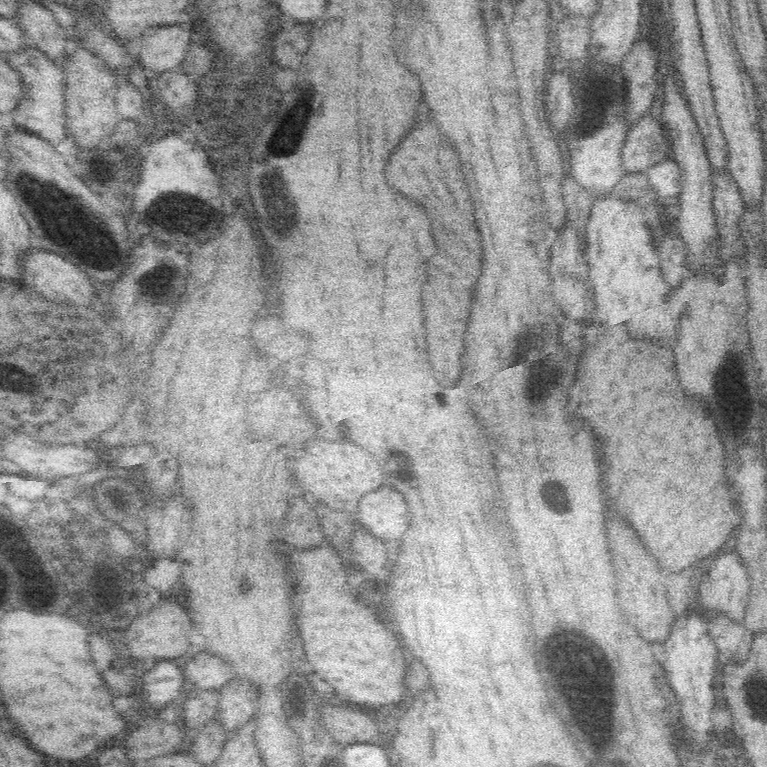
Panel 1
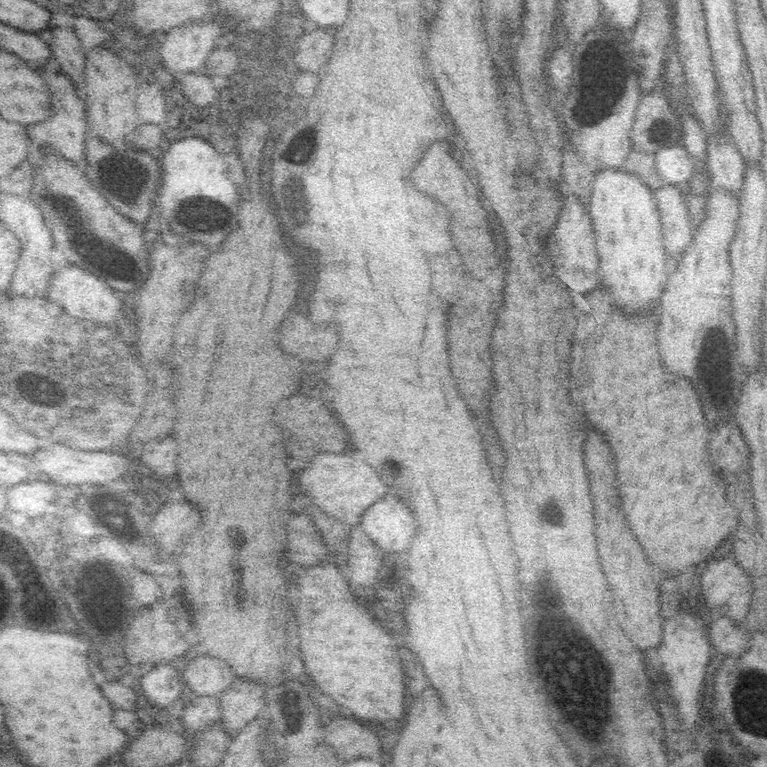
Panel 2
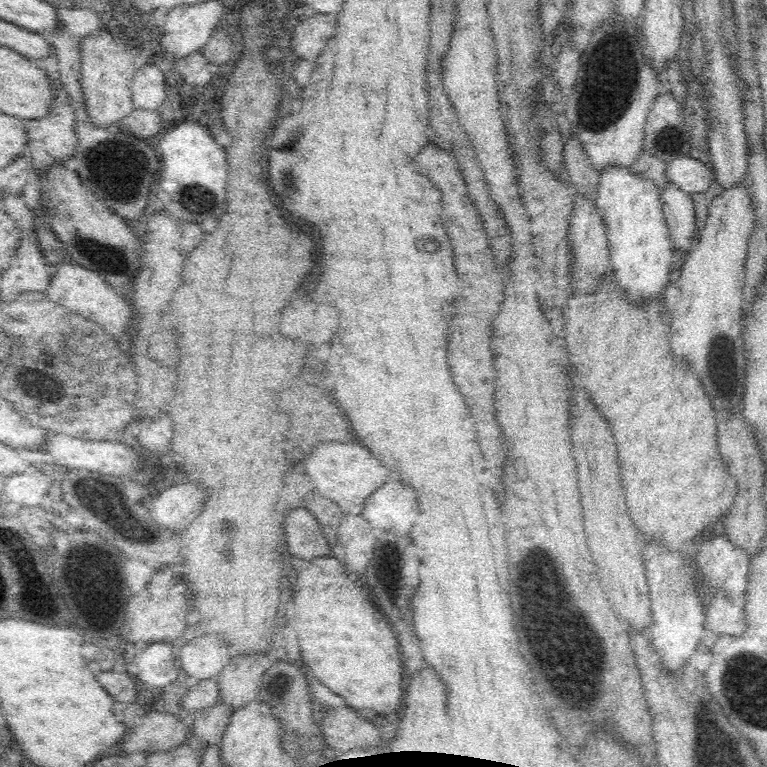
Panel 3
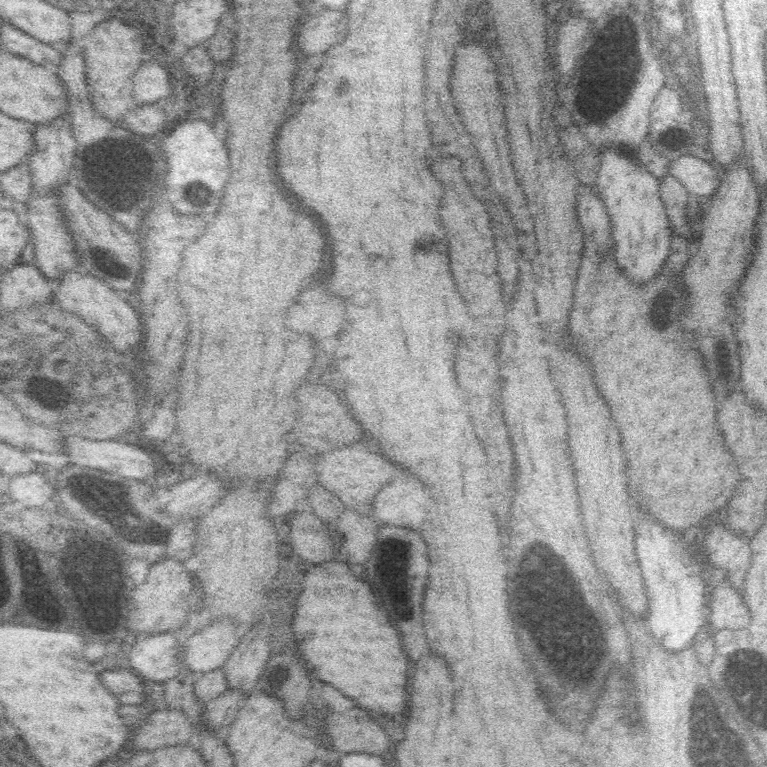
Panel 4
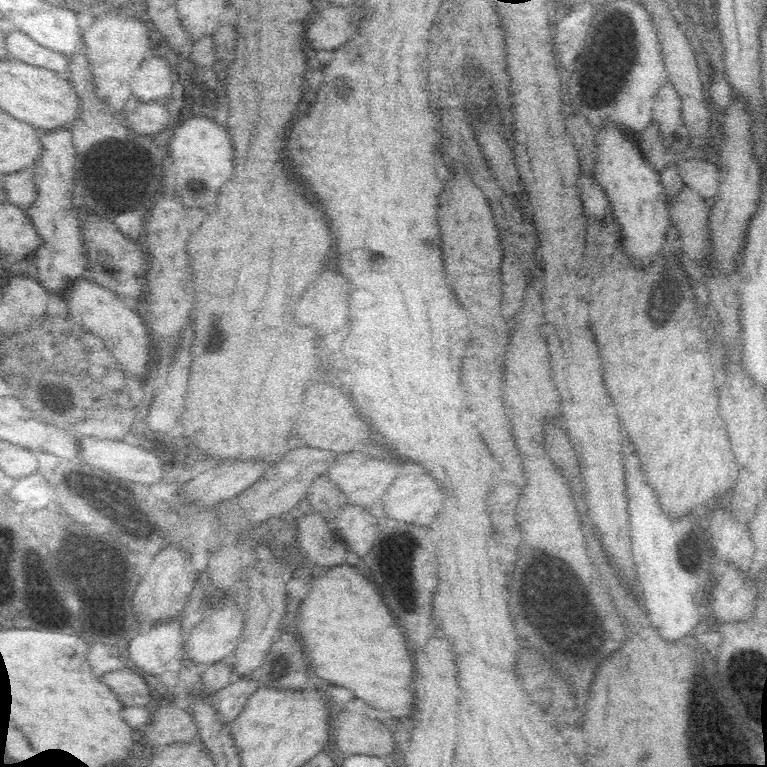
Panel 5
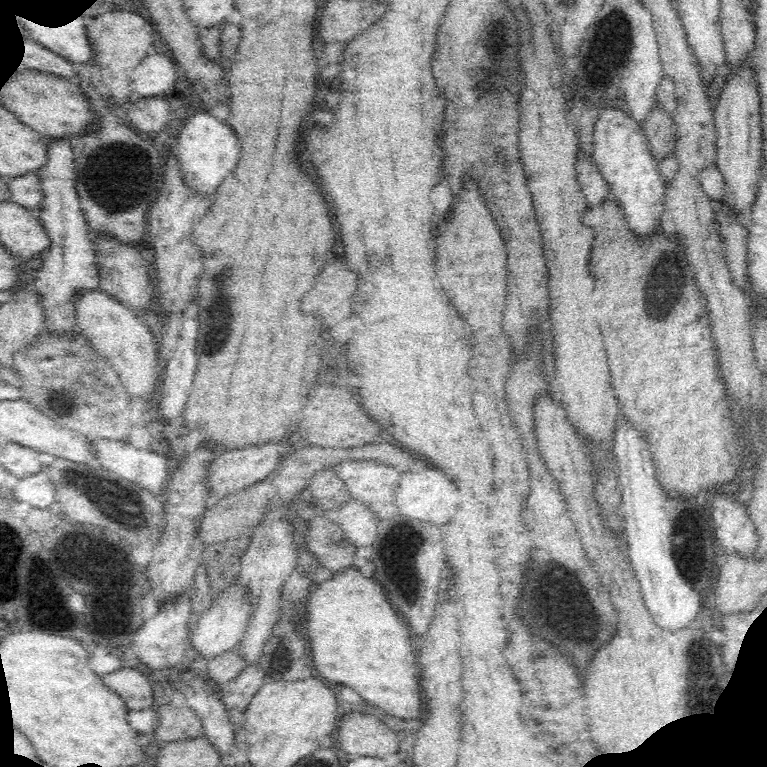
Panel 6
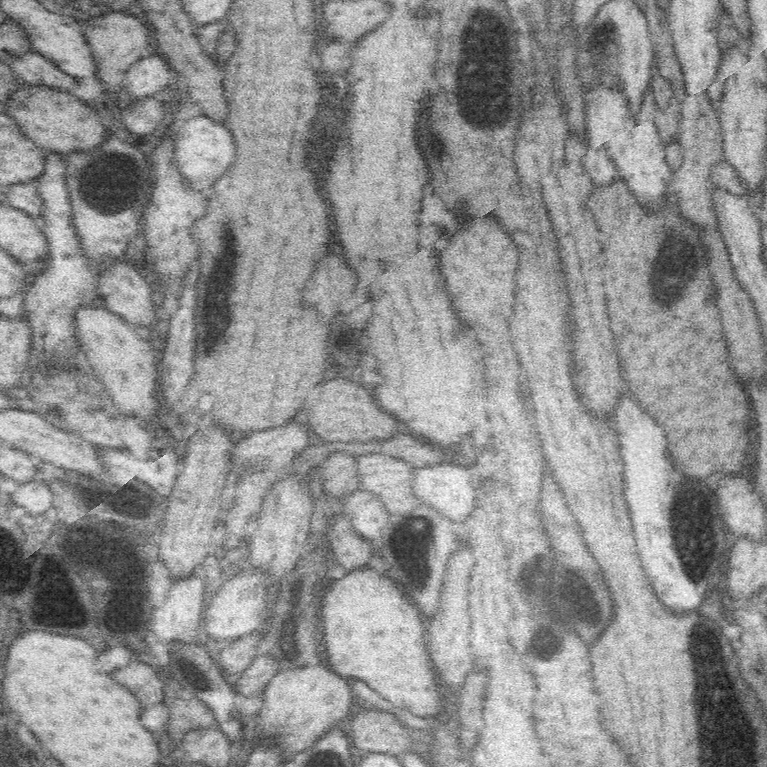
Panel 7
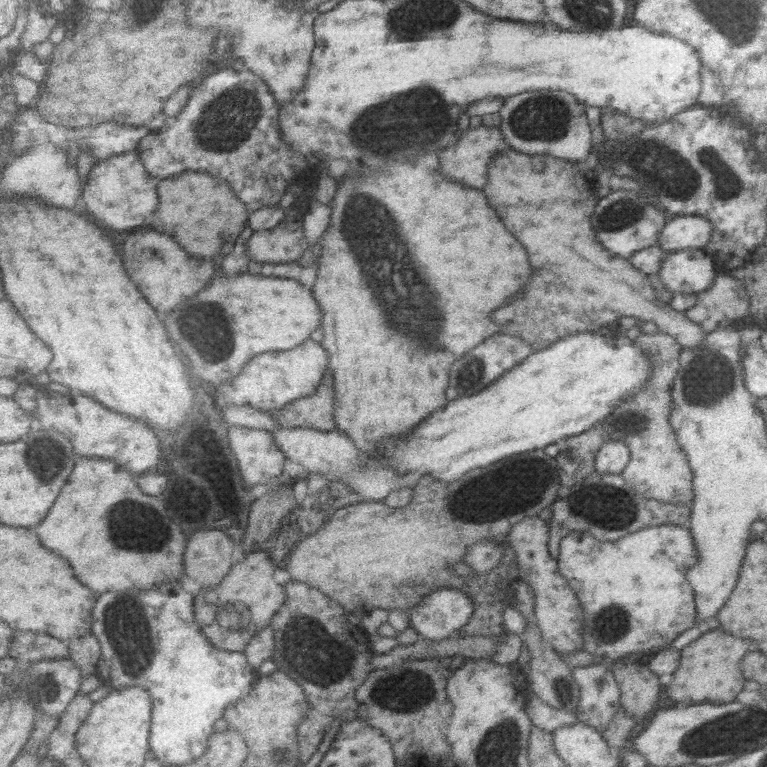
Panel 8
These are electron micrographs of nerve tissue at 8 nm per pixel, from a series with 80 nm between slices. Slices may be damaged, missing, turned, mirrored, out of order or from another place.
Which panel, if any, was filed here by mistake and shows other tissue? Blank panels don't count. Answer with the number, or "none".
8

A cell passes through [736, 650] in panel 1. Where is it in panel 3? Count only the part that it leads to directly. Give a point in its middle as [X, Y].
[722, 620]

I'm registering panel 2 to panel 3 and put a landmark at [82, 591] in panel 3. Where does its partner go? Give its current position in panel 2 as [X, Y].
[89, 601]

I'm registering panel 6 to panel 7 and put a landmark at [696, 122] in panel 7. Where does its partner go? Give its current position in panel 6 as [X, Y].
[689, 127]

